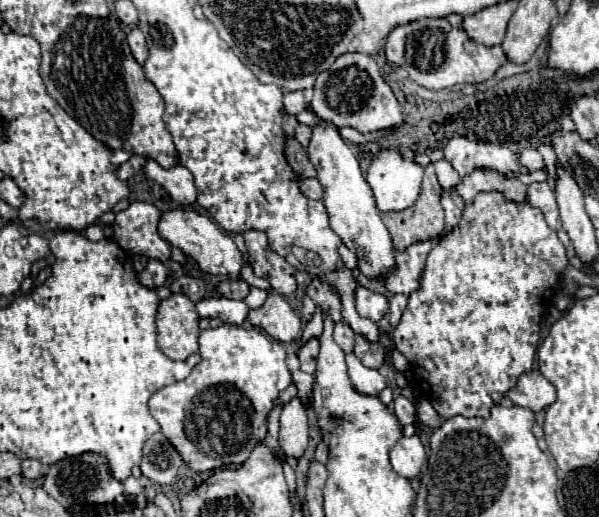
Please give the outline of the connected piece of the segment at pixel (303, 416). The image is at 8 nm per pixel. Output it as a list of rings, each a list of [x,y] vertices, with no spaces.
[[[295,397],[289,403],[285,403],[281,411],[281,431],[279,431],[279,443],[287,457],[299,459],[307,447],[309,439],[309,425],[307,425],[307,413],[301,401]]]

